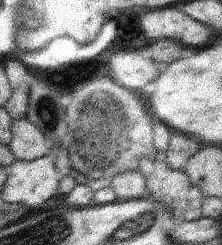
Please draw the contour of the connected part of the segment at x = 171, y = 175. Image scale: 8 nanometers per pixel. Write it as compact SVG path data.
M141 158L138 167L145 176L151 198L167 202L174 209L174 217L187 221L201 217L203 195L195 185L191 185L184 170L171 169L165 161L149 158Z

